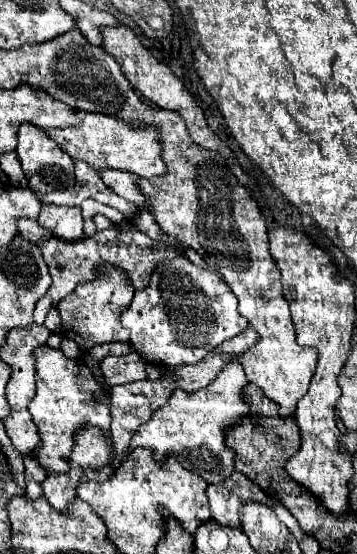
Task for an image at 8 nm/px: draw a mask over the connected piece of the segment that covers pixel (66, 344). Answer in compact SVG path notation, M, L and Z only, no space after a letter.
M65 337L62 339L59 350L61 350L65 356L69 356L69 358L81 358L81 356L83 356L81 350L77 348L76 342Z

